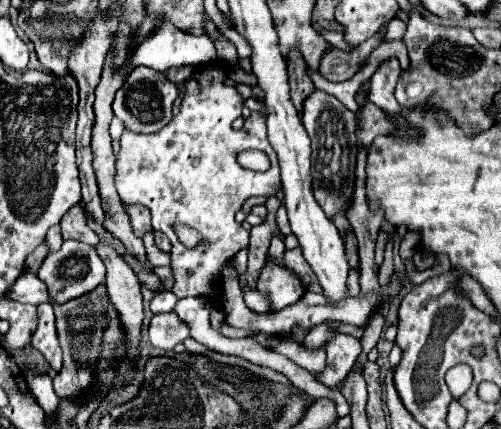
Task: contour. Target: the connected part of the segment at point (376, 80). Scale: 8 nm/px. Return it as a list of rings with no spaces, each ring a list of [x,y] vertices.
[[[387,58],[385,62],[381,62],[377,72],[371,76],[371,92],[367,96],[375,106],[383,108],[383,112],[391,116],[401,112],[401,106],[393,96],[399,74],[401,74],[401,66],[397,58]]]

